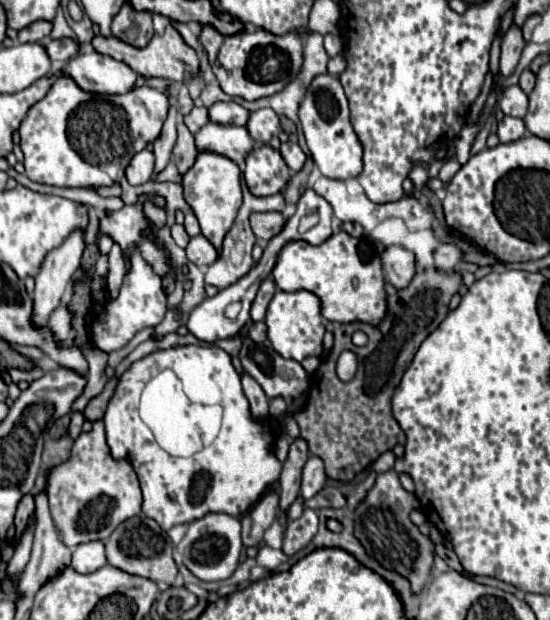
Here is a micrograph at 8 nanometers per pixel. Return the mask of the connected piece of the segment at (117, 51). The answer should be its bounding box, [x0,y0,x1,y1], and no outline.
[92,25,200,83]

